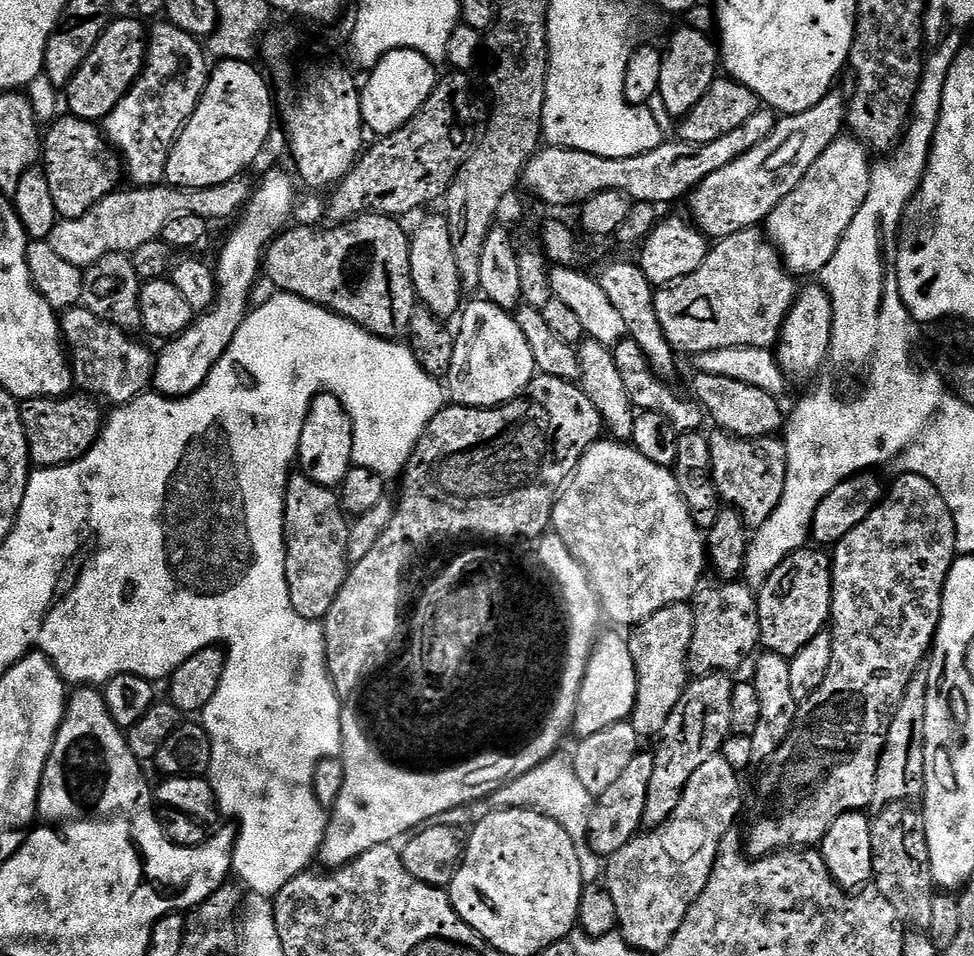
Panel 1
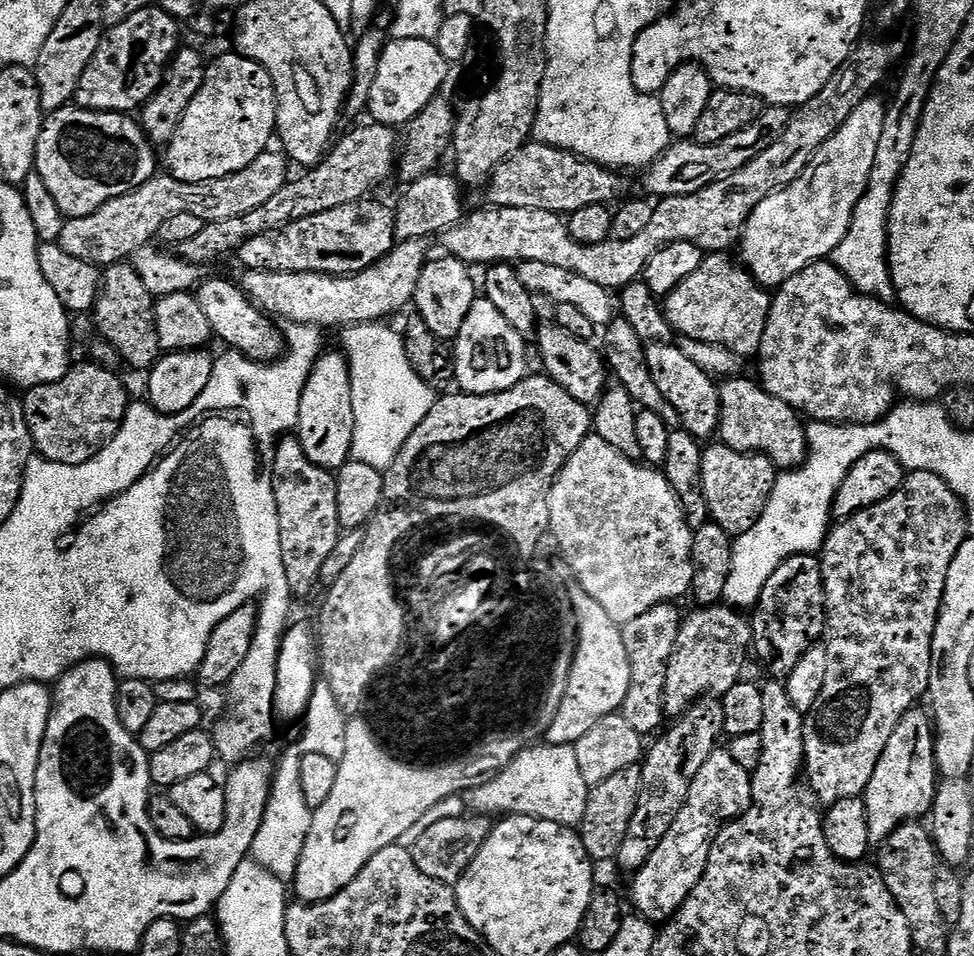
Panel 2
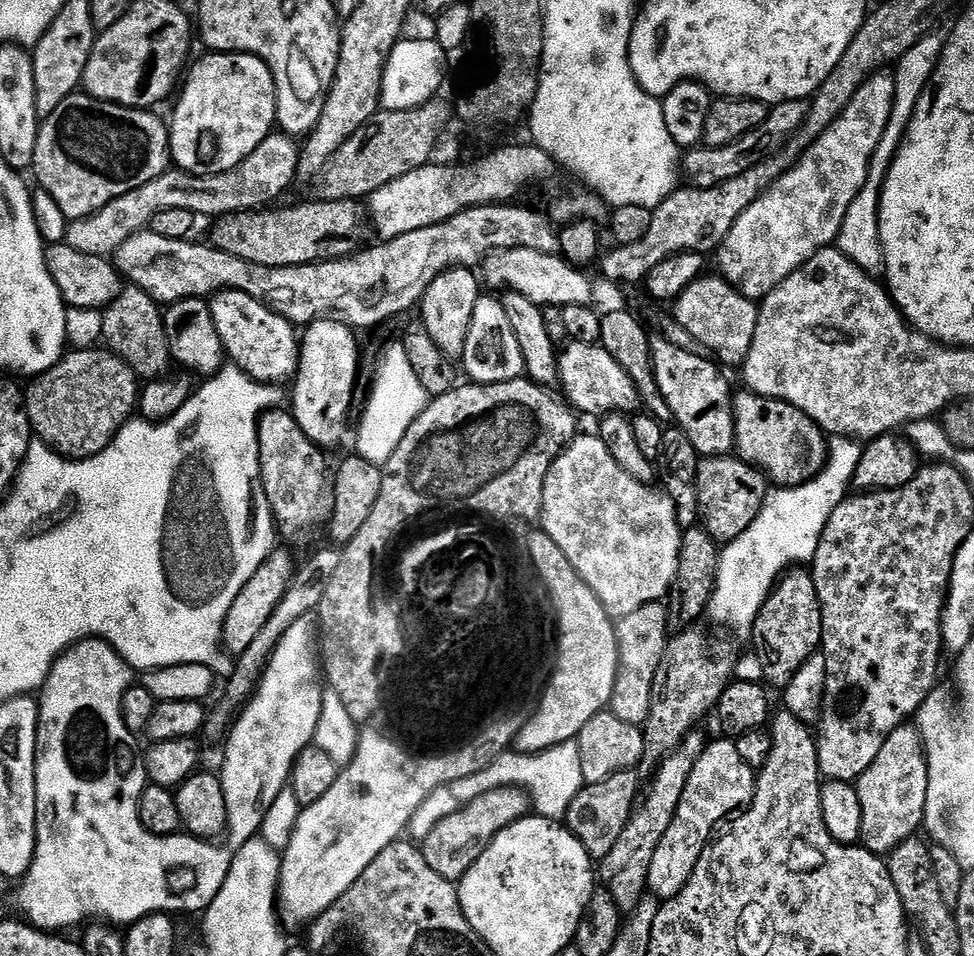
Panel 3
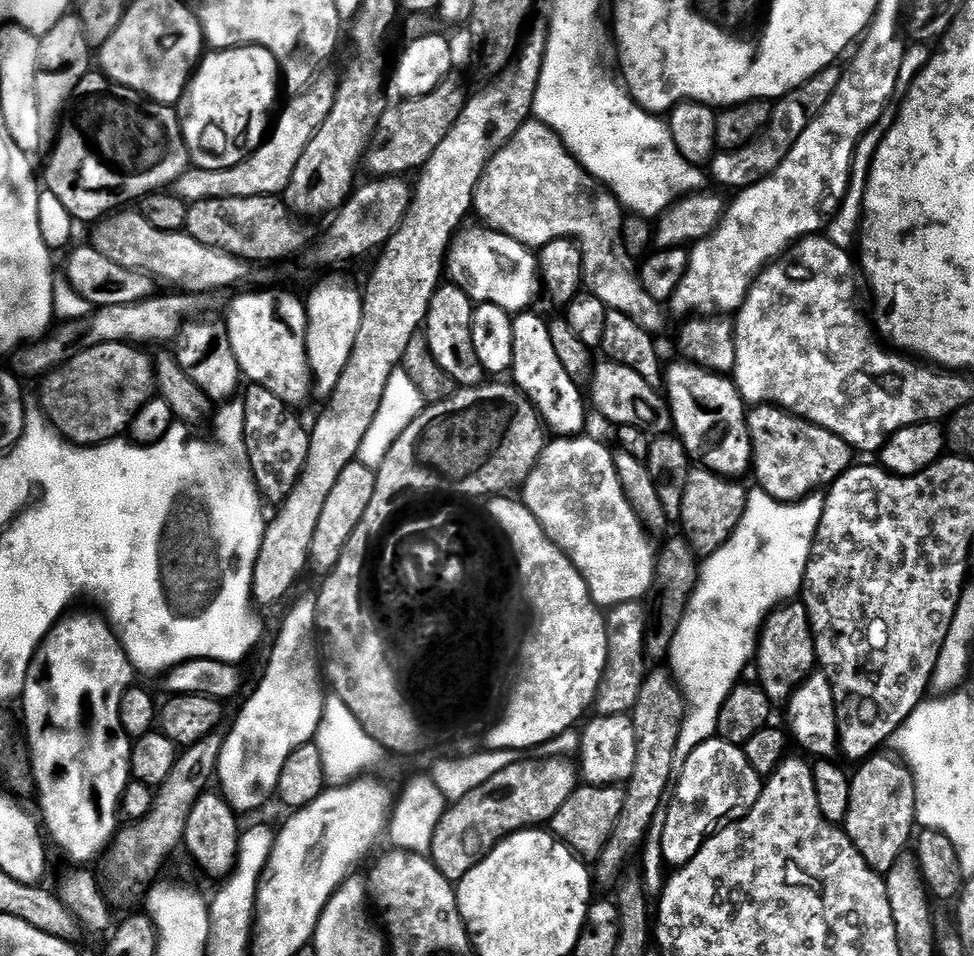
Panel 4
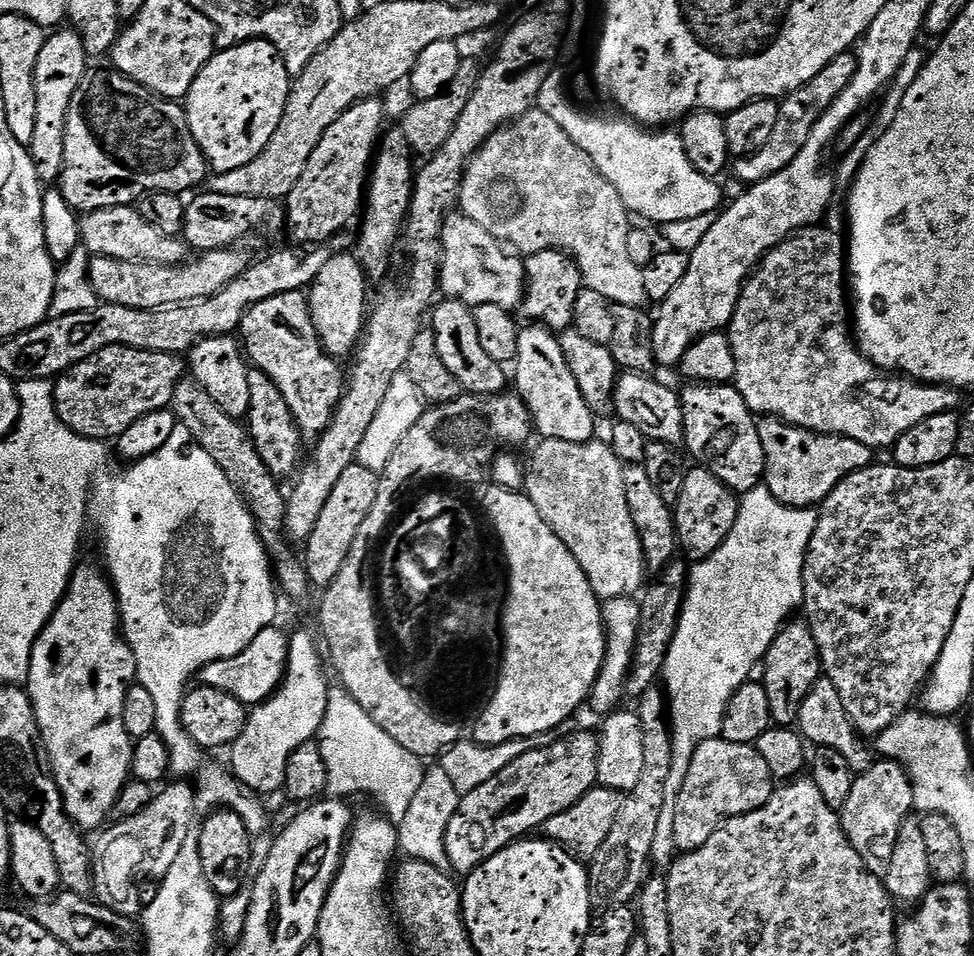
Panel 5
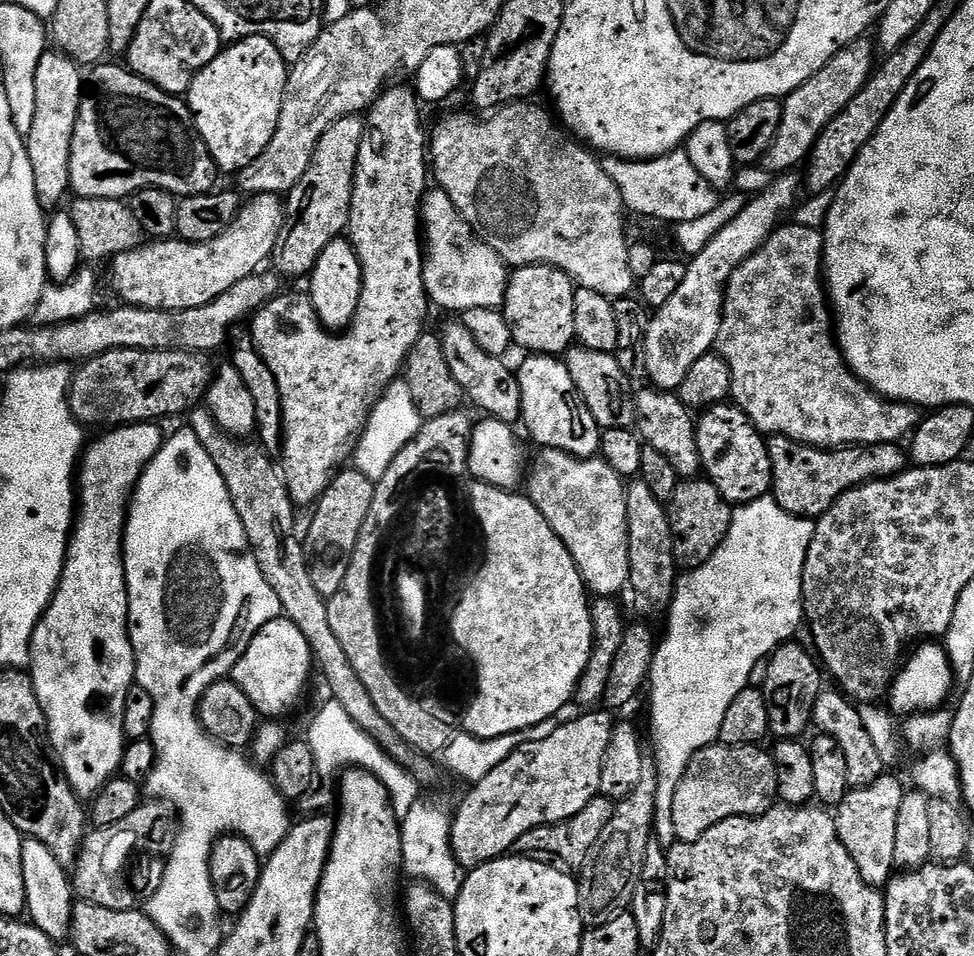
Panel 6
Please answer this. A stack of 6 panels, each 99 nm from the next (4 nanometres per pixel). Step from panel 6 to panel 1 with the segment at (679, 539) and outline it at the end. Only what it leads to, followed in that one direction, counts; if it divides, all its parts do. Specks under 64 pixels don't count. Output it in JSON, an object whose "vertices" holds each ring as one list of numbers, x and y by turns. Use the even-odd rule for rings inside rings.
{"vertices":[[716,430,713,433,708,436,708,441,716,492,727,507,738,513,749,529,760,528,766,522,766,518,774,514,778,502,782,502,782,490,786,490,786,443,776,436,758,436,748,440,745,436,731,436,723,430]]}

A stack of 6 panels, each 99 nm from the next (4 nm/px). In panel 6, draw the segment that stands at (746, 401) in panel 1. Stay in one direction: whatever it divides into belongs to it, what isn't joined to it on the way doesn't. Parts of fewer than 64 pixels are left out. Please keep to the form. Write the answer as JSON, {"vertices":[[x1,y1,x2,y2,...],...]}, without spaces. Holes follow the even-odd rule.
{"vertices":[[769,435,766,440,772,467,771,495,786,510,795,516,818,518,842,494,860,484,872,480,889,480,905,471,906,452,899,443,865,444,842,448,813,448,785,436]]}

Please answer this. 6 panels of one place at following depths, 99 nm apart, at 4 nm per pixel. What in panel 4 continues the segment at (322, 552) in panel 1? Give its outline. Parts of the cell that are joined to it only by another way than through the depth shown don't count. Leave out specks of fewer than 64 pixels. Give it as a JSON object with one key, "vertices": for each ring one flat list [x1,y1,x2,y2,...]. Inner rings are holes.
{"vertices":[[255,386,249,387,249,389,249,392,246,393,247,391,245,391,243,393,243,396,245,396,242,396,244,406,244,441,248,451,248,461,252,467,252,473,256,479,256,485,261,497,269,505,276,504,275,506,282,506,288,501,300,480,300,476,304,473,306,460,312,446,312,437,306,424,304,428,303,422,298,417,288,416,288,412,290,412,289,405,284,404,282,398,278,398,278,394,270,394,270,390]]}

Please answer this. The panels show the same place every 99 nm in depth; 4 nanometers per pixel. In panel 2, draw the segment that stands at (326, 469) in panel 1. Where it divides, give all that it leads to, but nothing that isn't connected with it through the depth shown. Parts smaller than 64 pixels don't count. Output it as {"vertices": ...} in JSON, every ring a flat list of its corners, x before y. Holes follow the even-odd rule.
{"vertices":[[325,351,316,360,308,375,298,406,295,426,306,458,329,470,340,468,352,456,354,438,354,406,352,405,352,379,348,373,348,357,343,351]]}

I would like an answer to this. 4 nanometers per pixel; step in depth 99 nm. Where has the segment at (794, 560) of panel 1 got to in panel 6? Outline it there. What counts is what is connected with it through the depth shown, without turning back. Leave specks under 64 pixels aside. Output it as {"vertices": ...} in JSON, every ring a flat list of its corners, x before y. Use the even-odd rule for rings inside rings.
{"vertices":[[789,642,787,644,780,645,780,647,777,648,776,651,773,652,772,655,768,657,766,661,766,667,763,669,762,672,762,691,764,693,764,697,766,698,766,714,768,715,768,730,773,737,782,740,794,740,803,737,805,735,803,732,806,731,807,728,810,728,810,725,813,723,812,711,814,710,815,700,819,698,820,693,822,691,822,684,820,684,820,672,822,676,822,668,821,665,818,663,817,657,813,655,813,653,809,651,809,649,808,653,807,650,804,649,802,645,796,643,797,642]]}

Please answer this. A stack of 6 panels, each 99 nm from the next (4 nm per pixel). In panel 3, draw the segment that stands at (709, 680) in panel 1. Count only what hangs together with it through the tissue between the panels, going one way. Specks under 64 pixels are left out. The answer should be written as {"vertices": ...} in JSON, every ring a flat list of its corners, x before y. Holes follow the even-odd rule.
{"vertices":[[700,730,689,732,680,745,672,753,664,757,655,769,652,786,647,787,646,793,639,801,638,807,633,811,626,830,618,837,614,850,606,854,606,858,599,861,598,876,608,880,606,891,614,898,614,902,620,907,621,913,632,914,640,904,644,892,649,891,648,875,650,874,650,862,654,862,654,850,658,850,658,842,670,830,670,822,674,822,674,814,678,810,678,802,682,802,682,790,686,790,686,782,690,778,690,770,694,770,694,762,704,752,706,739]]}

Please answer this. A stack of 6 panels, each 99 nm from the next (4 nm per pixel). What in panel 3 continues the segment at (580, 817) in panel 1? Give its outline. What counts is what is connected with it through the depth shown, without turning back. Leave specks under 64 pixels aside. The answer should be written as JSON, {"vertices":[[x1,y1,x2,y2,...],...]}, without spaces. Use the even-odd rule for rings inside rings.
{"vertices":[[576,739,567,740,535,755,509,750,498,758,494,758,482,770,478,770,478,774,470,774,470,778,458,778,450,787,458,804,463,806,474,802,474,798,482,798,482,794,490,794,490,790,528,786,535,776,535,811,548,820,563,821,567,817,570,802,574,802,574,798,584,789,585,785,582,778,582,754,578,754]]}

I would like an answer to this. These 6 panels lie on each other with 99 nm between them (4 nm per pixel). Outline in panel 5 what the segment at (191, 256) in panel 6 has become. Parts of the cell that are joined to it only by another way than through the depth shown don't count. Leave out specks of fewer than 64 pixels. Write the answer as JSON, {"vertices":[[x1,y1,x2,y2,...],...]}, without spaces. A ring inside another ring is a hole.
{"vertices":[[233,246,231,248,219,248,209,252,199,253,195,257,185,259,183,264,146,264,143,260,119,260,109,256,92,256,88,262,88,277,90,286,94,286,94,294,97,301,114,306,130,306,134,310,154,310,155,308,172,308,176,304,193,304,195,300,205,300,222,286,230,286,238,274,242,274,254,263,254,256,244,249,244,246]]}

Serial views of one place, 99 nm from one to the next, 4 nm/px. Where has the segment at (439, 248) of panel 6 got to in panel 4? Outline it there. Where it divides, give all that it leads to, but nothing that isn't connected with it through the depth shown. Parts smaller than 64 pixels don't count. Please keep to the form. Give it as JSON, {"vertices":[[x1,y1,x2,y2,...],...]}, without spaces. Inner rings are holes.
{"vertices":[[479,227,465,231,453,245,446,268,451,283,459,286,477,305,493,304,509,314,531,309,536,295,542,292,537,253,506,234]]}

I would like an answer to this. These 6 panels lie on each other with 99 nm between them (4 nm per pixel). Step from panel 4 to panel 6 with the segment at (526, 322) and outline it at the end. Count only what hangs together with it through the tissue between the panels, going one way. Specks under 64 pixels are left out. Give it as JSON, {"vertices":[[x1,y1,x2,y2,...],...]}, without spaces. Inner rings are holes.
{"vertices":[[532,354,518,368,520,393,522,394,522,424,540,443,541,449,552,448,573,458,592,458,600,450,601,429,580,400,580,395,563,359,555,356]]}

